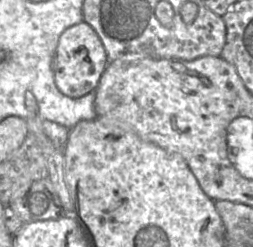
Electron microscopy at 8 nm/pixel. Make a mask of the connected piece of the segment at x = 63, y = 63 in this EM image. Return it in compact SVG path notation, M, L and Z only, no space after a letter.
M81 21L65 29L60 35L53 57L53 78L64 95L79 98L94 92L109 60L104 46L93 28Z

